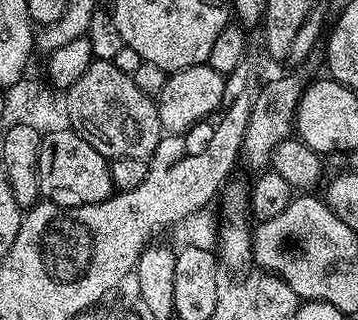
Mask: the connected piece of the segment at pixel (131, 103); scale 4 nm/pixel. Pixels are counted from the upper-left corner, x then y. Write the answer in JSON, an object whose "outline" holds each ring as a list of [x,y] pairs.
{"outline":[[[96,60],[88,68],[88,72],[84,72],[84,76],[80,76],[80,80],[76,80],[76,84],[72,84],[72,88],[65,91],[64,114],[65,117],[66,114],[70,117],[69,129],[75,130],[81,138],[88,140],[88,144],[92,144],[92,148],[96,148],[96,152],[100,152],[107,160],[124,156],[136,156],[148,160],[156,152],[164,136],[157,101],[151,95],[140,92],[140,88],[136,88],[133,77],[120,72],[120,68],[116,68],[114,62]]]}

